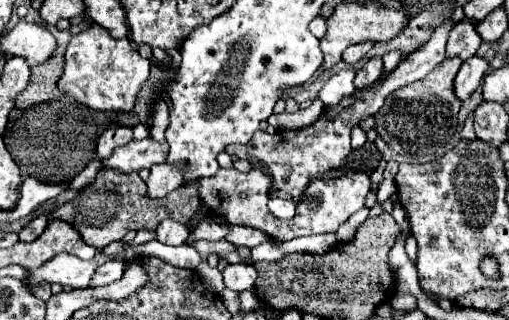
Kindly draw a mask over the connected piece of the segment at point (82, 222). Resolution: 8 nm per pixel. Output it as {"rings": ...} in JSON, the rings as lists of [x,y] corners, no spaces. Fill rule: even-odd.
{"rings":[[[103,169],[97,179],[79,191],[79,195],[61,205],[51,217],[65,219],[81,233],[83,241],[95,249],[103,249],[113,241],[121,241],[129,229],[155,229],[163,219],[173,217],[187,223],[199,207],[197,183],[193,187],[179,187],[165,199],[145,199],[145,183],[139,173],[123,173],[119,169]]]}

